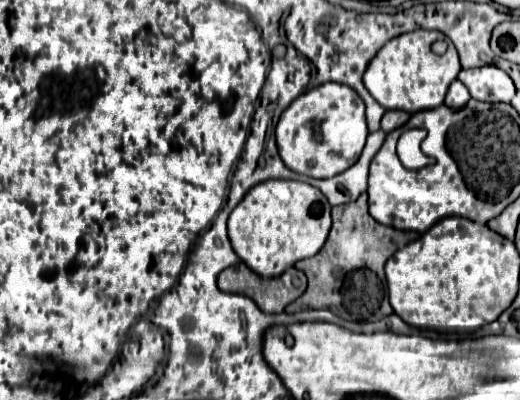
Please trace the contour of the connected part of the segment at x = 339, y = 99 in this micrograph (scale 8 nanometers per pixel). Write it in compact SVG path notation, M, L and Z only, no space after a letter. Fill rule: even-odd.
M324 83L306 95L300 95L280 117L276 125L278 153L286 167L314 179L328 179L350 169L366 143L368 127L364 117L364 101L348 85ZM314 127L318 127L318 135Z

